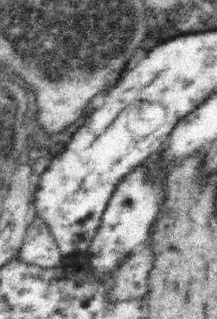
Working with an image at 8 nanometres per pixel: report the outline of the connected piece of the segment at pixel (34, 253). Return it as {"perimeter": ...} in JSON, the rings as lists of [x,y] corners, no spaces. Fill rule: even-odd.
{"perimeter":[[[34,217],[31,225],[27,228],[26,236],[17,258],[22,263],[45,269],[60,265],[62,254],[59,247],[56,245],[50,229],[38,217]]]}

